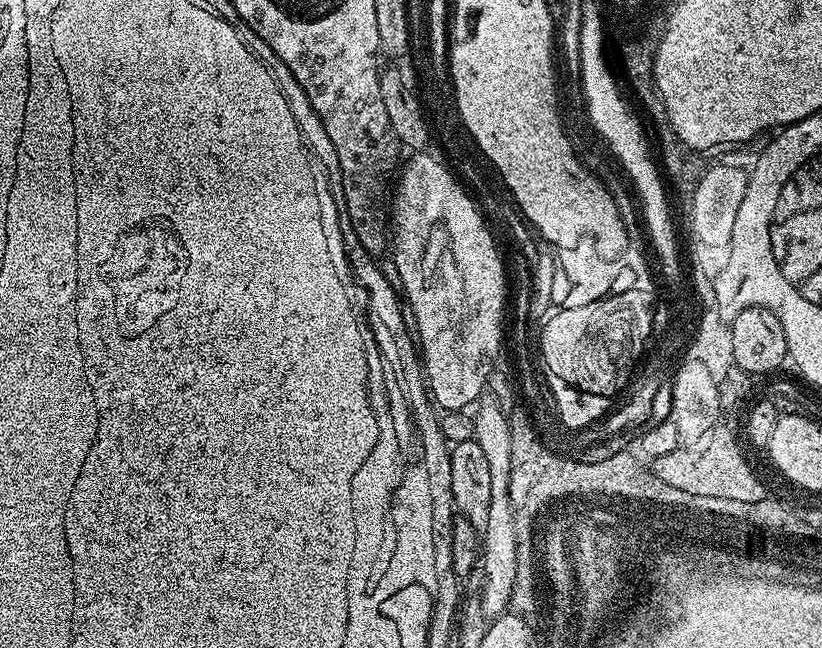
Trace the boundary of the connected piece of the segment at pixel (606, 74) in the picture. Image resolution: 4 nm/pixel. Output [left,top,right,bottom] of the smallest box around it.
[578,5,665,206]

